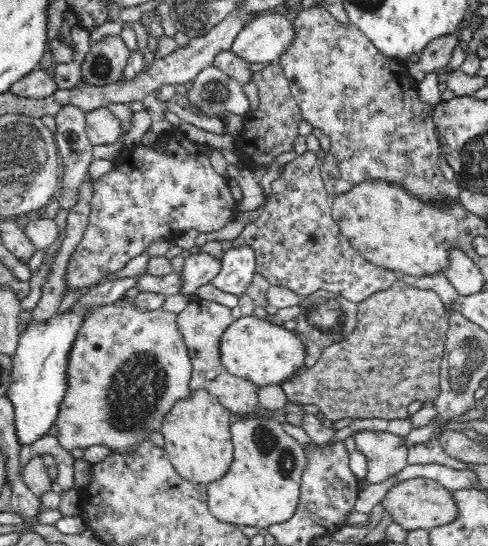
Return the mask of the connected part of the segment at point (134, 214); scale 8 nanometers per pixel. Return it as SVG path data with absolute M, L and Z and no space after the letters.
M180 129L157 134L155 147L136 145L122 148L108 172L95 180L94 194L90 202L90 214L84 227L83 237L72 251L65 266L65 285L73 290L94 290L104 283L108 276L120 272L160 238L173 239L192 228L210 232L224 228L233 220L239 209L238 201L230 194L227 179L216 173L210 163L212 148L187 138Z

